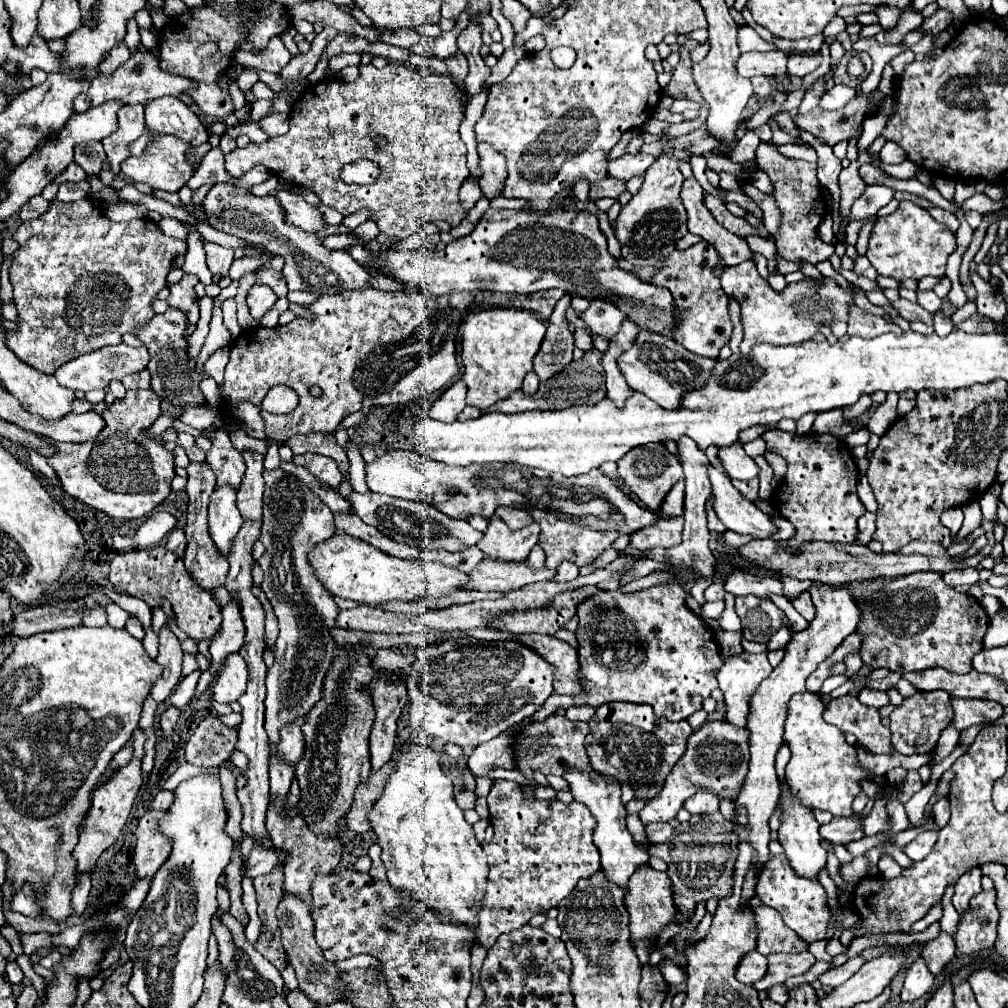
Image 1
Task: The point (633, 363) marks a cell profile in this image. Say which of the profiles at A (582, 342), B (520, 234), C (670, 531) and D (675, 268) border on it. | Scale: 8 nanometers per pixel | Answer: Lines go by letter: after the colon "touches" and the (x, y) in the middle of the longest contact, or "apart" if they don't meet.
A: apart
B: touches (657, 333)
C: apart
D: touches (693, 352)

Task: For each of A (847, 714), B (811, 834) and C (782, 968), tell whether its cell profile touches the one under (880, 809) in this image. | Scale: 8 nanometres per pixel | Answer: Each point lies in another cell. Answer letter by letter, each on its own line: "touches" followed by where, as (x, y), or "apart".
A: apart
B: apart
C: apart

